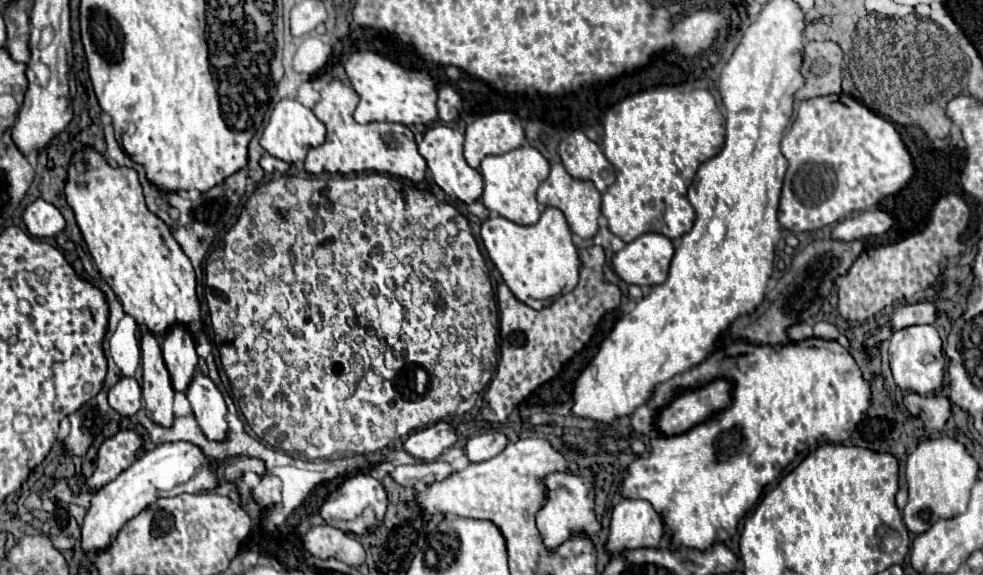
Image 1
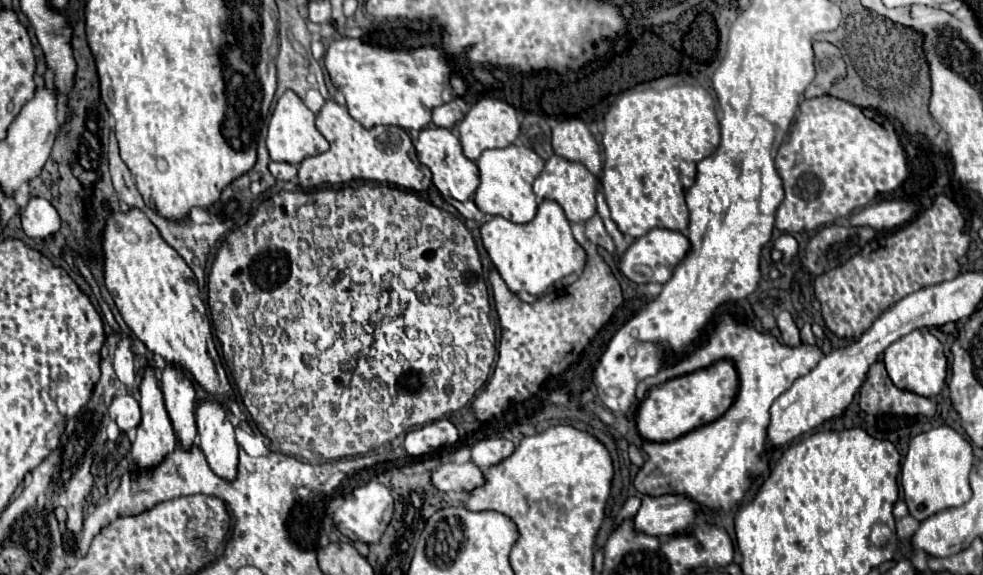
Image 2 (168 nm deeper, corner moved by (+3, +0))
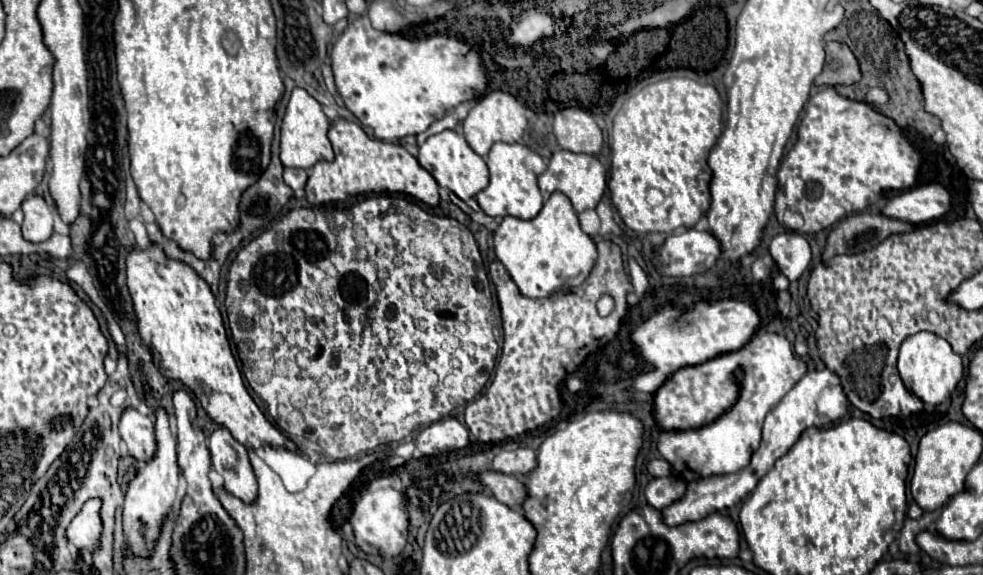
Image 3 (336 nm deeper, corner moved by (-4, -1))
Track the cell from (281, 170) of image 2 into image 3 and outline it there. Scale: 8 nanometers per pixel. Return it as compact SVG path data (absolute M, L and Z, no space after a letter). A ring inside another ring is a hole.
M287 168L285 174L283 174L283 178L285 178L285 182L287 182L293 190L299 190L299 188L305 188L309 176L307 176L307 172L301 170L301 168Z

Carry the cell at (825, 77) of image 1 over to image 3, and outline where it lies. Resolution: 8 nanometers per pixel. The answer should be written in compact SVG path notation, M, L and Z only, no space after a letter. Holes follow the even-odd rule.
M827 42L825 44L827 60L823 72L815 78L817 86L837 86L837 84L855 84L861 80L859 62L849 50L847 44Z

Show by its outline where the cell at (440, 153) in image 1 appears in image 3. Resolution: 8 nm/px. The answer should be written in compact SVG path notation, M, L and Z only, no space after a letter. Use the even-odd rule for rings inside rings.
M443 130L439 134L433 134L427 138L427 142L419 148L419 156L417 156L419 164L437 180L439 186L449 188L451 192L455 192L461 200L469 200L473 198L477 192L481 192L487 182L489 182L489 172L487 172L487 164L485 160L475 154L471 150L471 146L467 144L467 140L463 138L463 134L455 132L455 130Z

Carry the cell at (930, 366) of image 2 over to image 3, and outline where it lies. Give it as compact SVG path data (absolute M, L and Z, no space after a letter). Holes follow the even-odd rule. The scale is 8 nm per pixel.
M917 332L909 336L899 350L899 362L897 362L901 380L909 392L913 392L917 398L921 398L925 404L937 406L945 402L959 380L963 378L963 360L959 354L953 352L947 340L933 332Z

